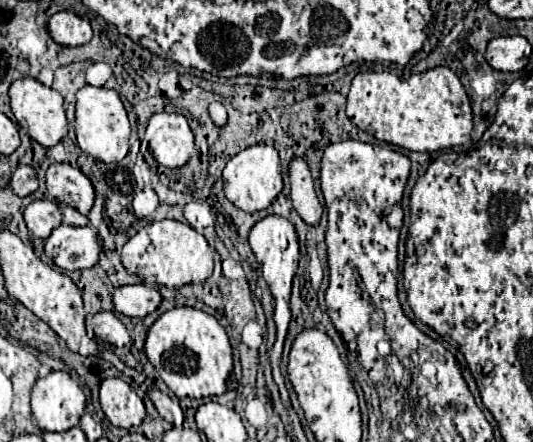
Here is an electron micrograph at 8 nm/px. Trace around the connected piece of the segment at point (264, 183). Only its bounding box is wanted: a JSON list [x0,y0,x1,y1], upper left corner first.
[223,143,283,213]

